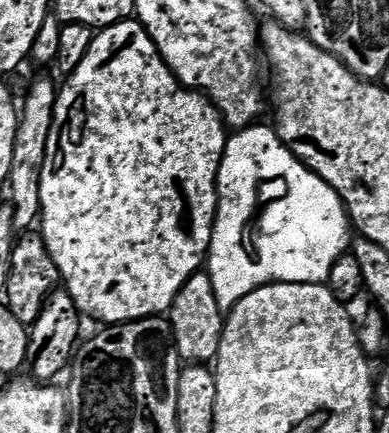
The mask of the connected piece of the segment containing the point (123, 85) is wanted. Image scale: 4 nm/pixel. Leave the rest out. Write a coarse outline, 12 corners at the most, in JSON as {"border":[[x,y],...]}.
{"border":[[133,18],[61,84],[40,234],[99,324],[207,262],[228,128]]}

